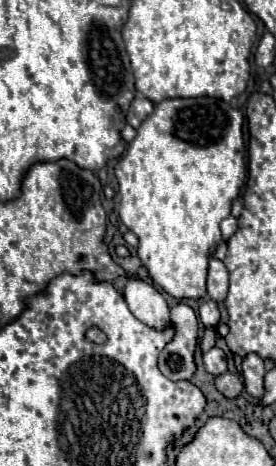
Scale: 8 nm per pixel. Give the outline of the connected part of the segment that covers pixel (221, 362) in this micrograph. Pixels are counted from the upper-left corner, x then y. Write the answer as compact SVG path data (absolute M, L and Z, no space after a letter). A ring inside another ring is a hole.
M213 347L211 351L207 351L207 353L203 355L203 363L205 363L207 373L211 373L211 375L215 375L215 377L227 371L225 353L223 353L221 349L217 349L217 347Z

